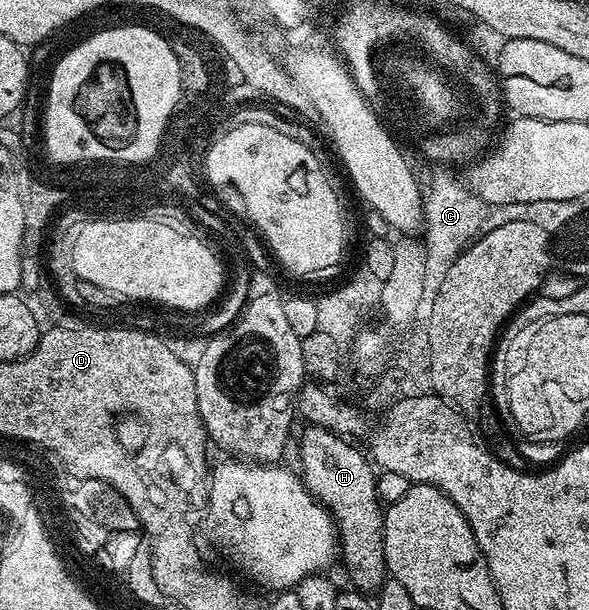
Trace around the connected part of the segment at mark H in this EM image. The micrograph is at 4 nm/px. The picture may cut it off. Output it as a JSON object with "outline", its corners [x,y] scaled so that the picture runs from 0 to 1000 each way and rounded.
{"outline":[[[526,698],[521,703],[513,715],[513,730],[506,734],[506,754],[513,759],[513,790],[548,830],[560,834],[560,846],[567,851],[567,864],[574,874],[577,918],[587,923],[587,931],[594,936],[594,951],[601,956],[596,959],[616,974],[640,972],[659,949],[659,939],[652,915],[652,828],[642,816],[637,762],[623,752],[613,733],[599,734],[593,720],[574,715],[557,702]]]}

